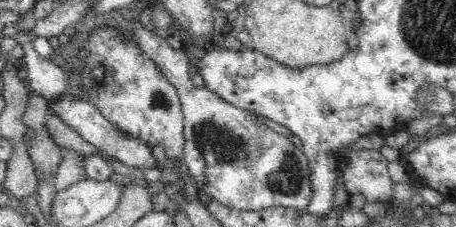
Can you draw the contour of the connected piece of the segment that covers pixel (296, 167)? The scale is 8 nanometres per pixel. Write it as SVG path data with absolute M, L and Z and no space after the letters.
M131 21L124 28L139 48L151 58L165 77L175 86L182 112L184 113L184 160L190 181L204 198L217 200L223 205L240 210L257 211L268 207L283 206L300 211L309 205L313 195L311 167L302 149L297 148L289 136L279 134L263 124L255 112L239 109L216 93L208 91L206 86L196 87L189 72L189 59L184 49L175 50L166 43L165 34L148 31L141 23Z

